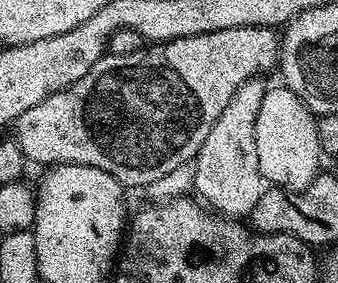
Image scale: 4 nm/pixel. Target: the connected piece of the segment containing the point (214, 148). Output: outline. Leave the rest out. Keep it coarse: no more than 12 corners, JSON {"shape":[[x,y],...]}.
{"shape":[[239,85],[197,150],[192,190],[252,216],[267,184],[255,121],[267,90]]}

